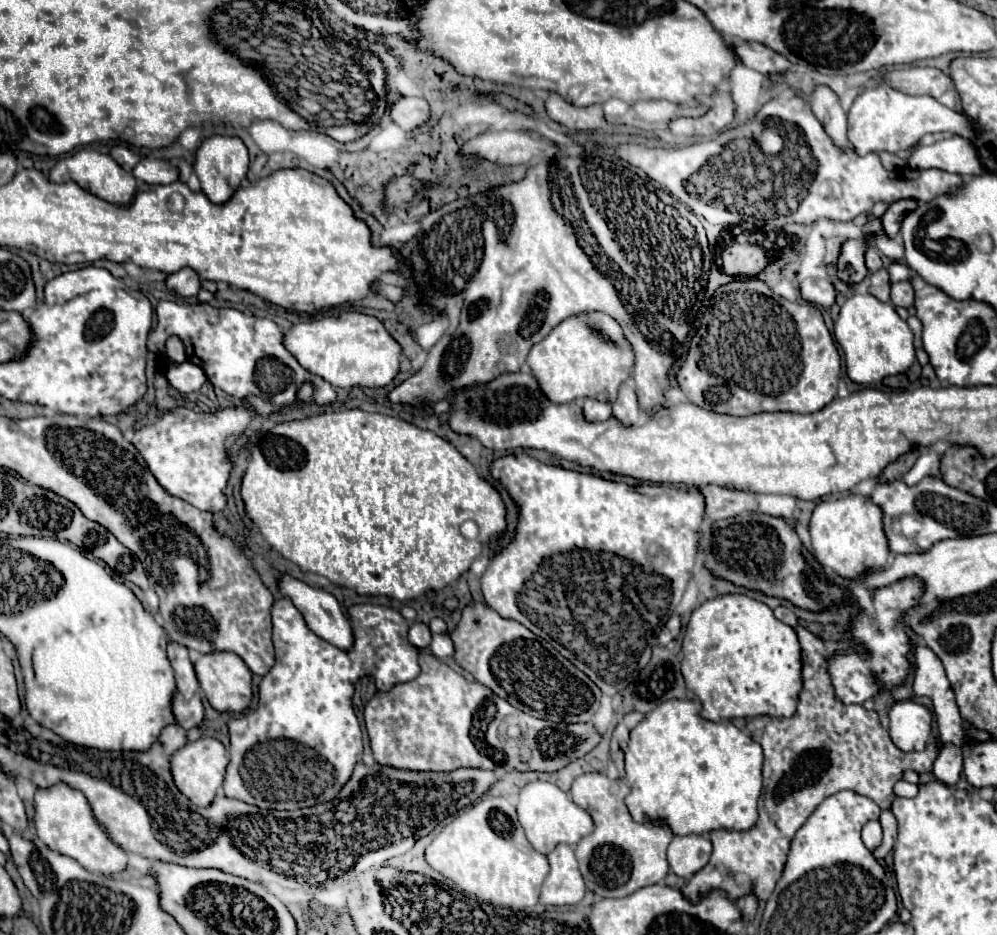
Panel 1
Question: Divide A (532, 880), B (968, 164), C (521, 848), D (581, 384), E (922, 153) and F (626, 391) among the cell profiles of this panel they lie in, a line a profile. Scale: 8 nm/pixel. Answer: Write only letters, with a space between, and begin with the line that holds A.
A C
B E
D
F

